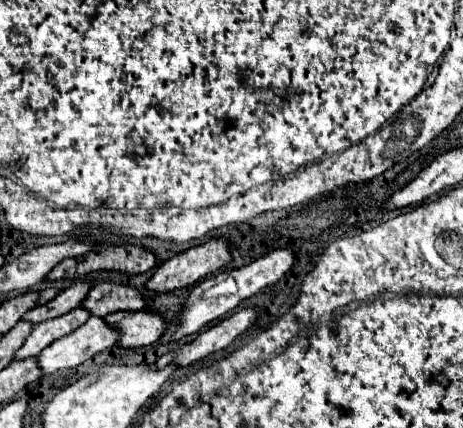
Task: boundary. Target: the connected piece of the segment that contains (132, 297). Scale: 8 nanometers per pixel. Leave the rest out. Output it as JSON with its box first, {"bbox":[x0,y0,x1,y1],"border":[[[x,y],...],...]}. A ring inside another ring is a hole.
{"bbox":[80,283,144,317],"border":[[[98,283],[88,291],[80,307],[84,307],[90,315],[104,317],[116,311],[140,311],[144,309],[144,299],[132,287],[116,283]]]}

